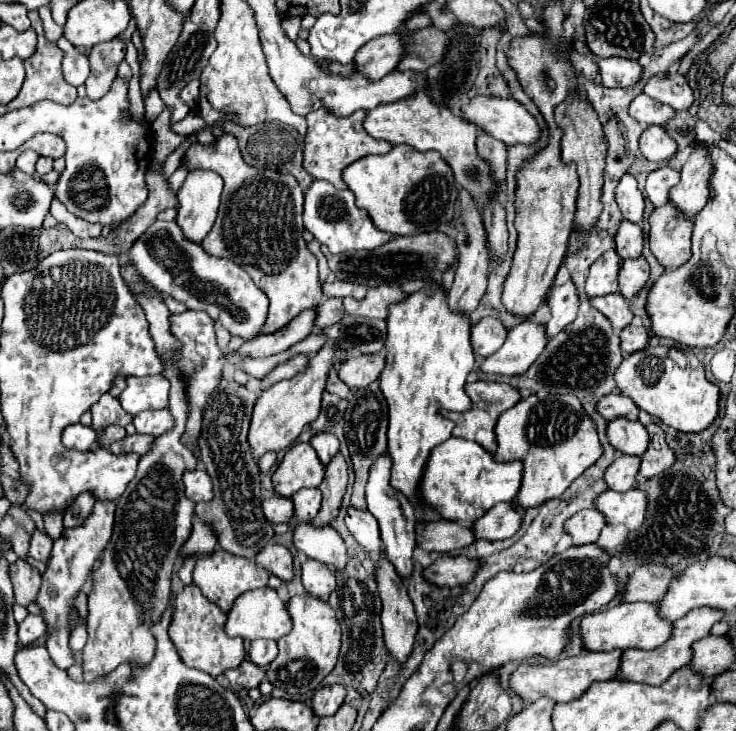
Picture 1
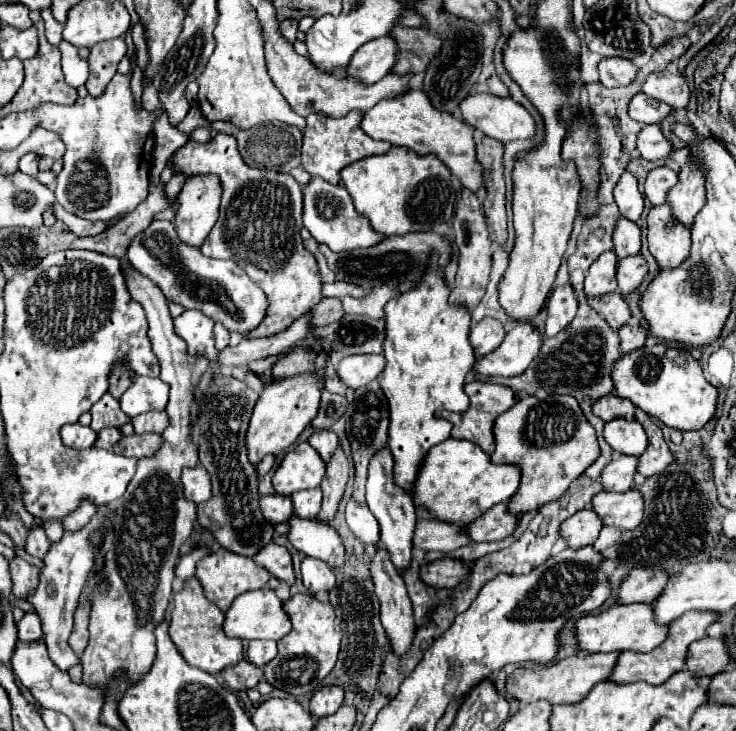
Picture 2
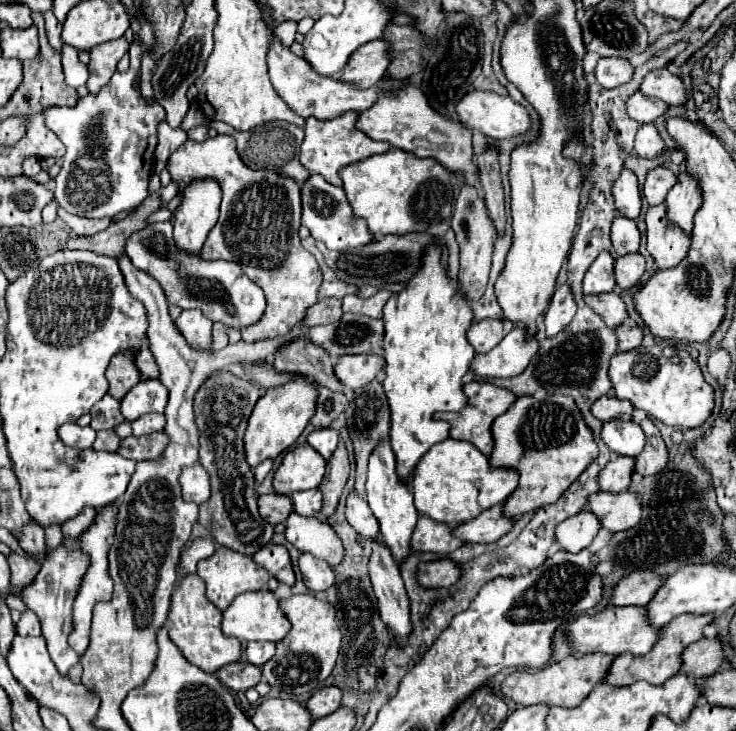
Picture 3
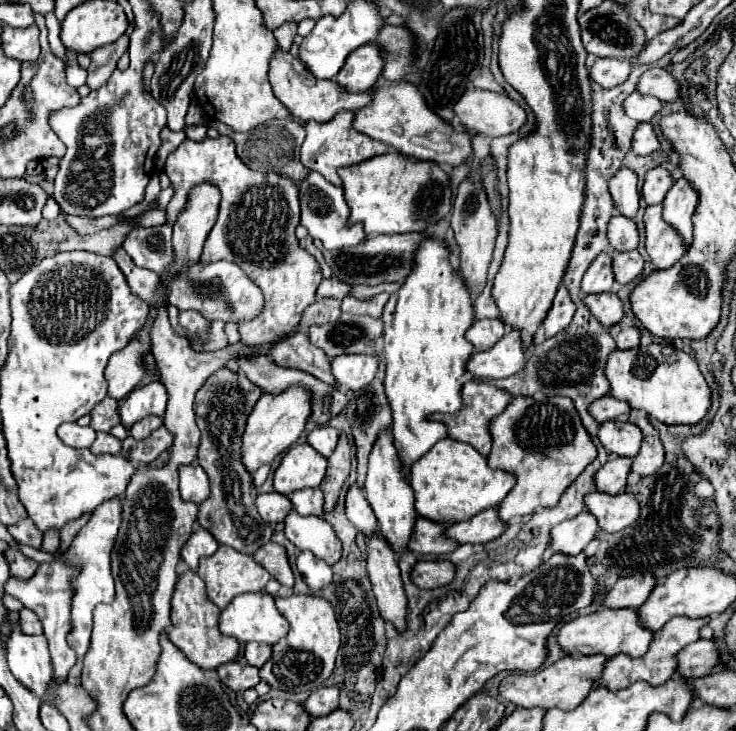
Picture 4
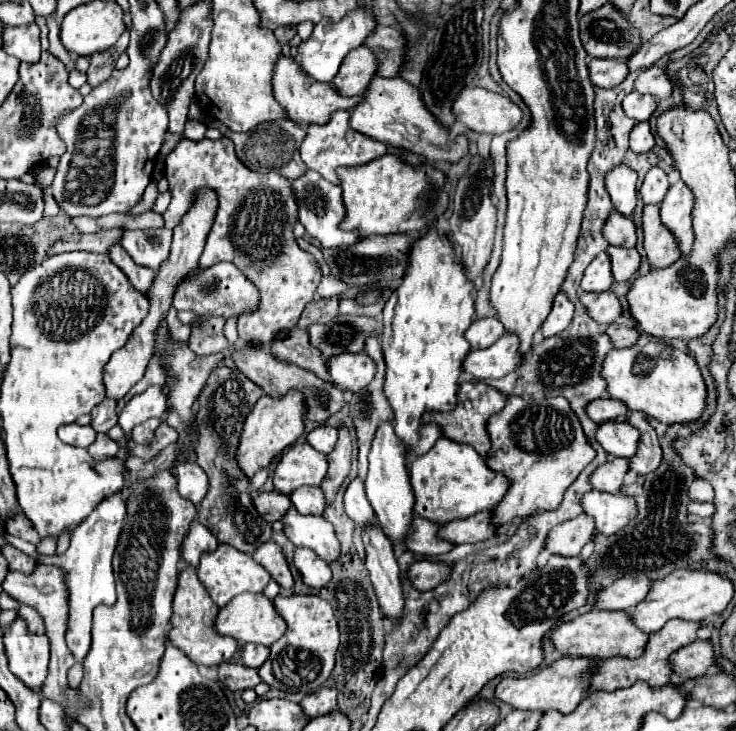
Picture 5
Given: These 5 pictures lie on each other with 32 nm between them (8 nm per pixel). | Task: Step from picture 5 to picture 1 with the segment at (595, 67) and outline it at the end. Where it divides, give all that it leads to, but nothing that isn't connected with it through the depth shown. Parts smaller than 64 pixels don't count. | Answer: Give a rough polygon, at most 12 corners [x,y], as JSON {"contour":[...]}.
{"contour":[[602,58],[606,88],[632,86],[642,72],[638,62]]}

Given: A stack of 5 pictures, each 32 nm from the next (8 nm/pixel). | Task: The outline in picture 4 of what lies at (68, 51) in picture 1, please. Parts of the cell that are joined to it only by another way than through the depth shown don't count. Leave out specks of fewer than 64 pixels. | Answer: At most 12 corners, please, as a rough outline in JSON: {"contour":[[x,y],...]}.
{"contour":[[70,54],[66,62],[66,76],[72,88],[86,84],[86,70]]}

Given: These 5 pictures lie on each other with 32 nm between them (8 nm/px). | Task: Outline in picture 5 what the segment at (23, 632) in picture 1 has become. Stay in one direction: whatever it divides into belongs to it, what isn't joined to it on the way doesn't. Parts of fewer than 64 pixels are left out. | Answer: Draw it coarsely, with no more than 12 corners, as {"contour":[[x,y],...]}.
{"contour":[[20,604],[18,614],[26,618],[30,632],[44,634],[44,620],[36,608]]}

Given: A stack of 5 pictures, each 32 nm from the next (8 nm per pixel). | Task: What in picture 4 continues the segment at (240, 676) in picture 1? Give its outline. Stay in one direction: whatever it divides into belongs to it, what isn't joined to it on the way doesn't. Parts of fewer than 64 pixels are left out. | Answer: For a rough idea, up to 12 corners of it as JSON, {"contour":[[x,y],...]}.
{"contour":[[222,664],[218,678],[234,692],[260,682],[258,668]]}

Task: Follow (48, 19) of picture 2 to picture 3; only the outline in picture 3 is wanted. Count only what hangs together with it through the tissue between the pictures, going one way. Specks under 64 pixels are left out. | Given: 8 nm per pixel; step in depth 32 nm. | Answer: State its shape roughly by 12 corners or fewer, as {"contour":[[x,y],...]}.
{"contour":[[52,12],[44,14],[50,46],[60,54],[62,24]]}

